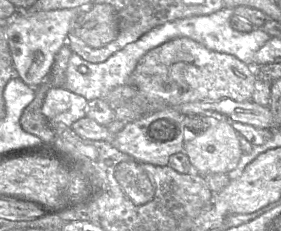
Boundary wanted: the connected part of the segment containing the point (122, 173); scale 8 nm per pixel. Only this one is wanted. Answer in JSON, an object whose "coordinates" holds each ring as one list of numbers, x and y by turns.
{"coordinates":[[122,161,115,167,115,177,124,193,136,205,143,205,154,197,155,187,139,161]]}

